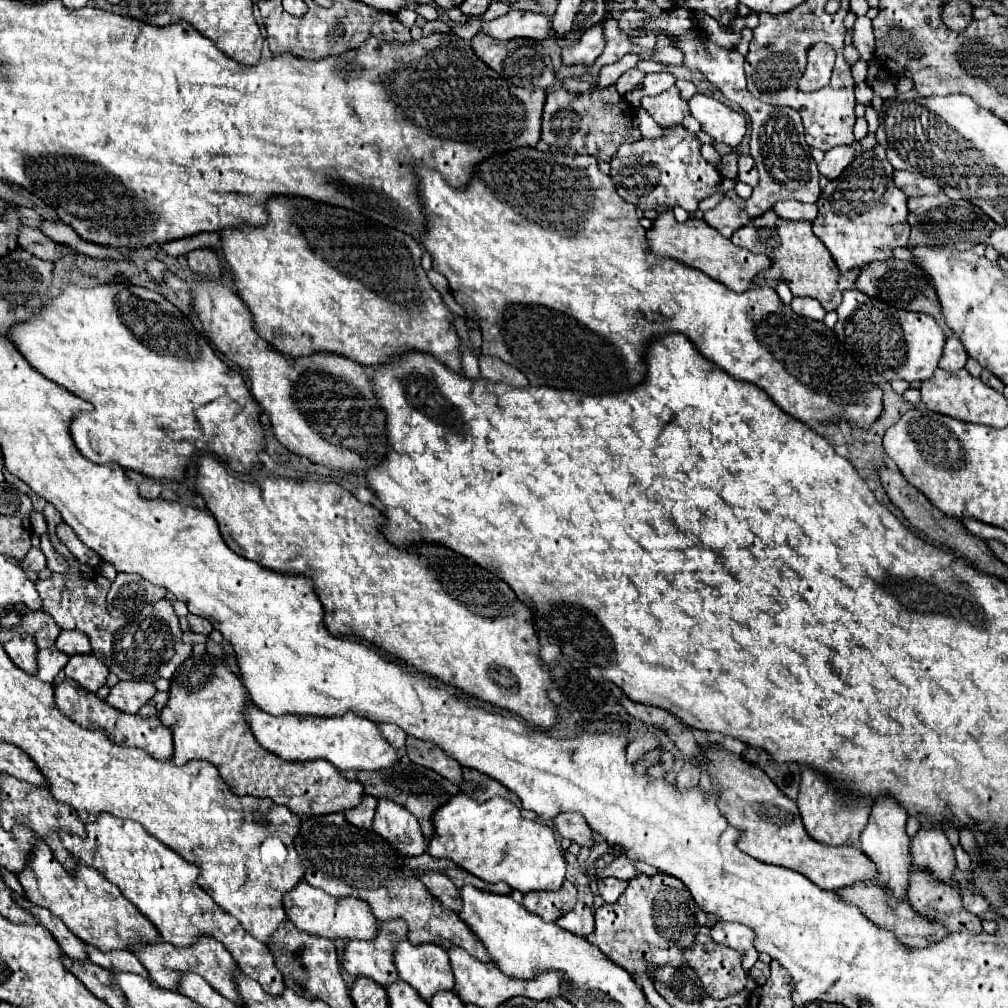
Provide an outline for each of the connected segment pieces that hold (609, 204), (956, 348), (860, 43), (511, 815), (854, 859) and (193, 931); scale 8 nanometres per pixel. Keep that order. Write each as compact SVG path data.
M522 146L512 152L494 154L490 158L484 158L480 164L474 166L472 178L468 186L464 188L452 188L442 176L432 170L424 168L422 164L414 166L414 174L418 178L418 200L422 204L422 212L426 218L426 230L422 234L422 246L432 256L432 268L446 276L454 300L464 308L466 318L478 322L482 332L482 354L496 356L518 370L526 374L530 384L536 386L566 386L572 390L582 390L586 394L606 394L606 392L622 392L628 388L634 388L646 368L642 362L646 344L652 338L664 336L668 332L682 332L690 338L690 342L700 350L700 354L720 366L724 372L734 376L736 380L752 382L758 388L762 388L786 414L800 418L800 422L806 422L810 428L816 424L832 420L832 416L850 420L858 426L870 426L882 412L882 390L872 382L868 372L864 374L864 368L842 348L836 334L832 338L832 330L824 326L824 322L816 322L810 318L802 318L796 312L792 312L790 306L782 304L776 290L770 286L756 286L746 292L732 292L724 284L712 280L704 272L686 266L672 258L662 258L654 252L650 252L646 244L646 230L640 226L640 218L636 216L636 208L624 202L616 190L614 182L608 174L600 172L598 162L594 156L578 156L578 154L560 154L560 152L540 152L538 148Z
M950 336L944 346L944 354L940 358L940 368L948 370L948 372L958 372L966 366L966 360L968 360L968 354L966 354L964 346L960 344L958 338Z
M858 16L854 24L854 42L856 50L860 52L860 60L870 62L874 58L874 34L872 34L872 20L868 16Z
M458 794L450 806L442 806L438 810L438 818L434 818L434 826L438 826L434 838L428 844L428 854L436 858L450 858L460 868L478 876L486 882L506 882L514 890L530 892L530 890L558 890L566 878L566 852L558 846L554 830L542 826L532 820L524 820L520 810L502 796L494 796L486 802L476 802L468 794Z
M710 748L702 752L702 762L708 764L708 774L720 784L720 812L732 826L744 830L744 836L738 840L738 848L748 856L766 864L796 870L822 890L830 892L866 880L880 880L880 872L876 870L874 862L860 848L828 846L810 838L798 814L796 802L778 790L778 786L774 786L774 782L762 774L762 770L746 764L738 754L726 752L724 748Z
M100 812L94 822L86 824L84 838L66 830L60 830L60 838L64 848L72 856L76 856L86 866L100 870L106 880L116 884L120 892L146 918L150 918L150 922L156 926L156 930L166 942L182 946L186 942L194 942L198 934L210 934L226 946L240 970L244 970L246 976L260 982L260 986L268 994L282 992L282 974L278 974L278 968L274 966L274 956L270 948L252 938L250 932L246 932L234 916L222 910L208 896L208 892L204 892L198 886L198 866L186 862L174 850L164 846L160 840L148 834L142 824L128 818L116 818L108 812Z

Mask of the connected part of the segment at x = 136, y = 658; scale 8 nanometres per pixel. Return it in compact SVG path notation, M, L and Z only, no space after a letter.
M46 504L44 516L48 522L48 538L52 546L68 560L68 570L58 574L54 572L48 580L38 580L36 590L42 598L42 610L48 612L60 628L80 630L90 638L92 652L114 672L120 680L148 680L170 678L176 668L192 654L192 644L182 640L182 630L178 628L178 616L168 600L158 600L146 606L138 620L116 620L106 612L106 597L111 586L100 570L88 566L74 558L62 542L56 538L56 526L62 522L58 510L52 504Z

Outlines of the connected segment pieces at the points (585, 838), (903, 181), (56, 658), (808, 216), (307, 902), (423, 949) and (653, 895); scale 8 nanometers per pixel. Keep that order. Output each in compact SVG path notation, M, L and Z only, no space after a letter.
M562 812L552 818L554 828L568 840L580 844L580 846L594 846L592 830L586 824L586 820L578 812Z
M896 170L894 182L896 182L896 186L900 190L904 190L906 196L936 196L936 194L942 194L944 192L944 188L938 186L934 182L934 178L922 176L918 172Z
M54 646L46 650L38 650L38 672L36 676L44 682L54 682L58 672L66 666L68 656L58 652Z
M780 200L774 204L774 210L784 220L808 220L808 222L812 222L818 216L816 204L804 204L798 200Z
M304 880L298 882L286 894L284 912L286 912L288 920L294 922L294 926L298 930L308 932L308 934L316 934L316 936L326 936L330 940L336 940L336 938L366 940L366 938L374 938L374 930L378 928L378 920L370 914L370 908L360 898L352 898L352 896L332 898L324 890L318 890Z
M398 940L394 948L394 964L400 980L408 982L426 1002L438 990L452 990L454 976L448 954L436 944L410 944Z
M638 874L628 882L628 888L622 892L622 896L614 902L614 904L602 904L596 912L596 928L592 934L586 936L586 940L594 946L598 946L604 956L608 960L612 960L614 964L622 966L628 974L636 976L636 974L646 974L650 980L654 980L654 970L658 966L666 966L666 964L674 964L674 966L684 966L684 952L694 944L696 940L696 904L690 896L690 892L686 890L686 886L682 882L678 882L676 878L668 876L668 874L654 874L654 876L646 876L646 874Z

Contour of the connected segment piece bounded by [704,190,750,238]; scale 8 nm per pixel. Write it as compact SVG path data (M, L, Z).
M728 190L716 208L704 212L704 220L722 236L730 238L734 230L742 228L742 224L746 224L750 218L746 218L746 212L742 210L742 198L736 196L734 190Z

